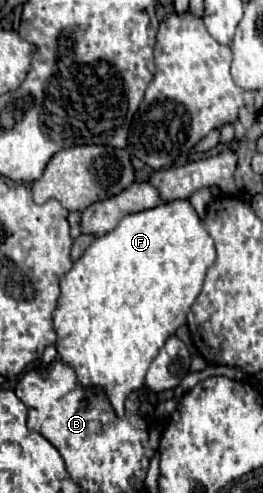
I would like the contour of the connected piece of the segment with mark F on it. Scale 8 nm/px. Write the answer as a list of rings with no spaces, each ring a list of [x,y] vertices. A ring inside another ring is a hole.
[[[189,199],[131,213],[107,235],[97,237],[61,281],[61,301],[55,311],[59,359],[75,367],[81,385],[103,387],[117,415],[123,415],[127,395],[145,383],[149,363],[169,335],[185,325],[187,313],[201,293],[205,271],[213,265],[215,245]]]

